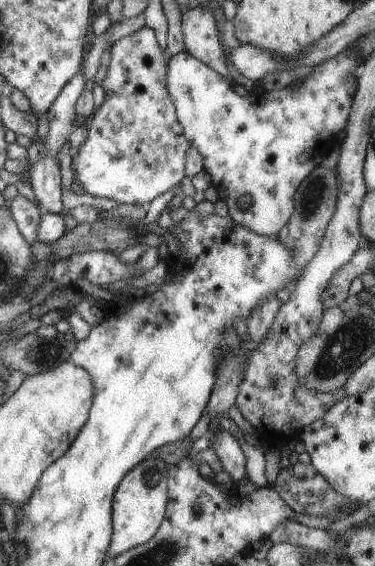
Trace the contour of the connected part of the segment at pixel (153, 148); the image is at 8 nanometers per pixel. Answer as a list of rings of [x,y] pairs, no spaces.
[[[143,26],[131,35],[121,37],[114,41],[112,46],[108,48],[110,57],[106,73],[103,80],[99,83],[104,91],[103,100],[98,109],[96,109],[89,118],[90,128],[85,135],[85,140],[79,147],[72,150],[71,153],[73,179],[77,181],[77,184],[82,186],[82,189],[85,193],[88,193],[88,195],[104,197],[104,199],[113,199],[118,204],[130,203],[130,205],[142,205],[143,203],[148,203],[148,201],[157,198],[158,195],[162,195],[165,191],[168,191],[172,185],[176,185],[176,183],[180,184],[180,180],[184,179],[185,151],[190,147],[190,144],[188,144],[188,140],[184,136],[184,128],[181,126],[181,122],[177,119],[176,105],[173,103],[173,98],[169,94],[168,86],[166,85],[165,75],[168,73],[168,59],[163,53],[163,49],[157,44],[154,31],[149,27]]]

